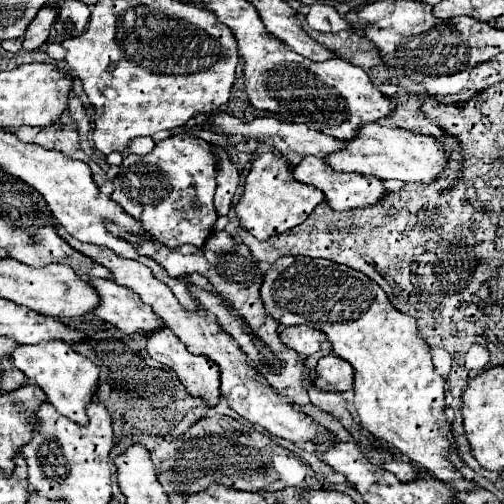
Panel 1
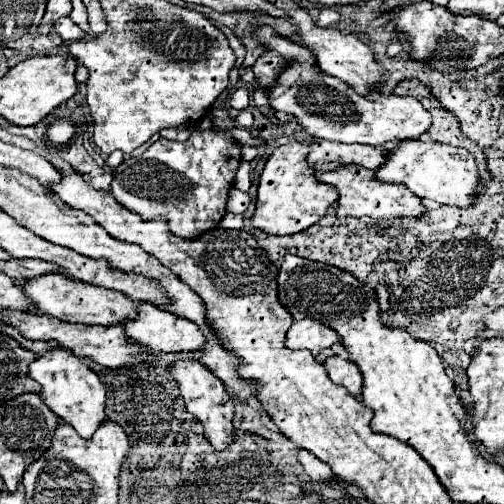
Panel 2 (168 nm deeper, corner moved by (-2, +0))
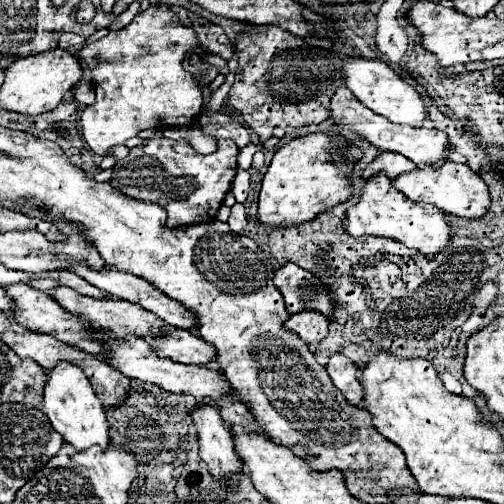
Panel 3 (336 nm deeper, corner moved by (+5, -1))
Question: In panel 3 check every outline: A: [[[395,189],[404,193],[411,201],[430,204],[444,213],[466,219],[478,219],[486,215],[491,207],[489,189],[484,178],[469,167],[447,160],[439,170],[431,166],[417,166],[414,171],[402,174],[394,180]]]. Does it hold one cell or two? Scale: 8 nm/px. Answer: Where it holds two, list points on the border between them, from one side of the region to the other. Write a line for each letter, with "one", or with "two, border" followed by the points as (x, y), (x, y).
A: one

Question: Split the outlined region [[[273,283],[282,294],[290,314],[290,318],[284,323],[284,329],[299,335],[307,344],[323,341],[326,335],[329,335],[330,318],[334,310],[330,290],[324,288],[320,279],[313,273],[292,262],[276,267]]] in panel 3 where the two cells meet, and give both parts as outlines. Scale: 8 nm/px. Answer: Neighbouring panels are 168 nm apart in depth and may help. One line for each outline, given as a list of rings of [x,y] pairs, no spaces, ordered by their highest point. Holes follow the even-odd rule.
[[[289,262],[276,267],[273,283],[284,298],[290,315],[314,310],[331,318],[334,310],[331,292],[307,269]]]
[[[303,310],[290,315],[284,323],[284,329],[299,335],[301,339],[309,343],[320,342],[329,335],[330,318],[314,310]]]

